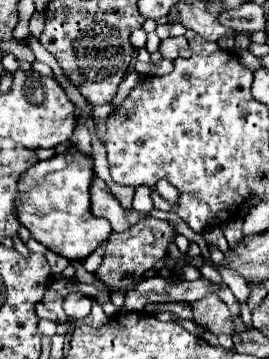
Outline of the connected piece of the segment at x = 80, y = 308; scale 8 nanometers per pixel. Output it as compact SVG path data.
M71 291L63 301L63 311L71 319L83 319L83 317L87 317L91 313L91 305L93 305L91 297L81 295L79 291Z

